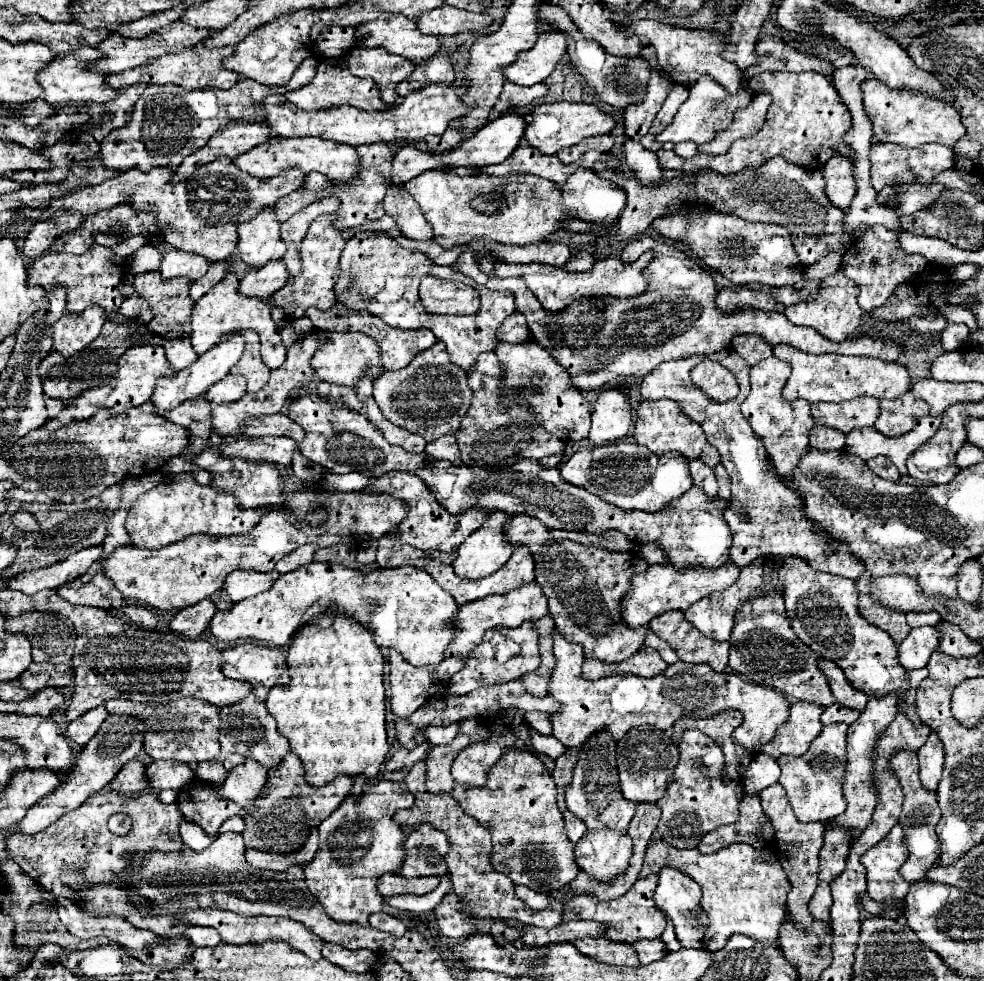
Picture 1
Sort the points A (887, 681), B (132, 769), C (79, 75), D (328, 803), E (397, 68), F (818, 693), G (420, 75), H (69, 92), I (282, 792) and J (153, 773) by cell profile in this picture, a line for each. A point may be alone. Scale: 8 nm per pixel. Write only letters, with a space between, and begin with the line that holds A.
A
B
C H
D I
E
F
G
J

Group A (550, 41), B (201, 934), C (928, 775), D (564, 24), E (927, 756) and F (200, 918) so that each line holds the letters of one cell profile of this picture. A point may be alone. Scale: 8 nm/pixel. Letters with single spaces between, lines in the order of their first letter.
A
B
C E
D
F

